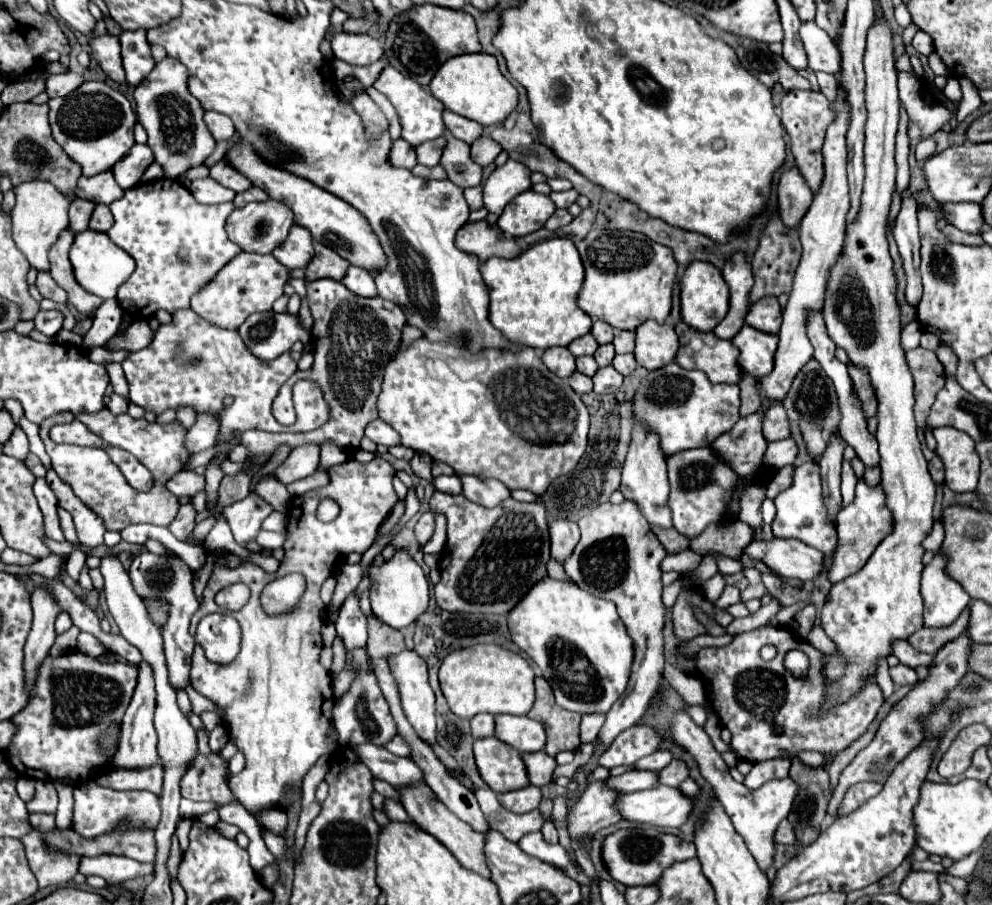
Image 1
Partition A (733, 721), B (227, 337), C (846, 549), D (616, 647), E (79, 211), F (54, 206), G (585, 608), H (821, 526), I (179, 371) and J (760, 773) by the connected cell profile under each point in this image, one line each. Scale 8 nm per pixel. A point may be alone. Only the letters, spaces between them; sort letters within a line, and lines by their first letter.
A
B I
C
D G
E
F
H
J

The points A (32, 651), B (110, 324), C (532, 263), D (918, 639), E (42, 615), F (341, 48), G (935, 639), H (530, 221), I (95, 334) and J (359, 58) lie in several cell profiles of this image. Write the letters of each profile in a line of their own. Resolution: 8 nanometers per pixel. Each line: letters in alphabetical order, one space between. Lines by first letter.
A E
B I
C
D G
F J
H

